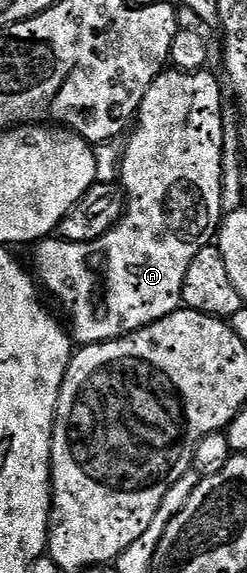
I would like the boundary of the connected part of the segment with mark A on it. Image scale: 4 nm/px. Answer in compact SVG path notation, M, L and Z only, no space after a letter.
M171 67L160 73L157 79L153 79L149 91L145 91L145 99L139 104L137 124L134 126L134 129L136 128L135 134L133 134L133 129L130 136L126 138L126 141L128 140L127 149L125 145L121 153L121 188L127 199L127 208L122 219L105 236L98 237L95 241L86 241L76 245L70 243L58 243L59 245L39 243L34 246L34 276L46 292L48 289L67 308L68 318L66 317L66 320L69 322L70 332L80 346L100 345L102 341L117 341L121 337L130 337L139 329L157 323L157 319L165 319L165 315L176 313L183 305L185 271L189 271L189 263L193 263L197 251L201 251L205 246L216 240L219 226L225 216L223 208L223 126L225 118L223 118L223 89L219 86L218 79L207 72L187 73L183 69Z

